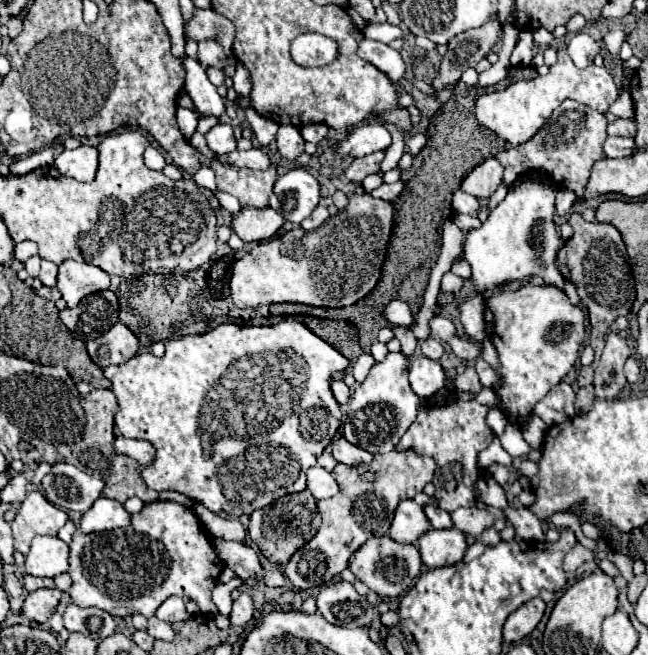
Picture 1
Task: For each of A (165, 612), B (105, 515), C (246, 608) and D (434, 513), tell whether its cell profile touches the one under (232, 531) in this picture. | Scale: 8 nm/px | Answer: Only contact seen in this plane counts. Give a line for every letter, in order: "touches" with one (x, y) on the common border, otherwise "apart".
A: apart
B: apart
C: apart
D: apart

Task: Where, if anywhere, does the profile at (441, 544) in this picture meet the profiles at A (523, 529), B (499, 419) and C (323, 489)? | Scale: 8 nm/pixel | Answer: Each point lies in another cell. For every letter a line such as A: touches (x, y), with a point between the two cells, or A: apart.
A: apart
B: apart
C: apart

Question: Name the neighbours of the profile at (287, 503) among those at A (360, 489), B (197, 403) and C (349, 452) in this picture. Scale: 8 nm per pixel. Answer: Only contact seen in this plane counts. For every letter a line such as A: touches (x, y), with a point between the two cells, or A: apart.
A: touches (309, 540)
B: touches (277, 499)
C: apart

